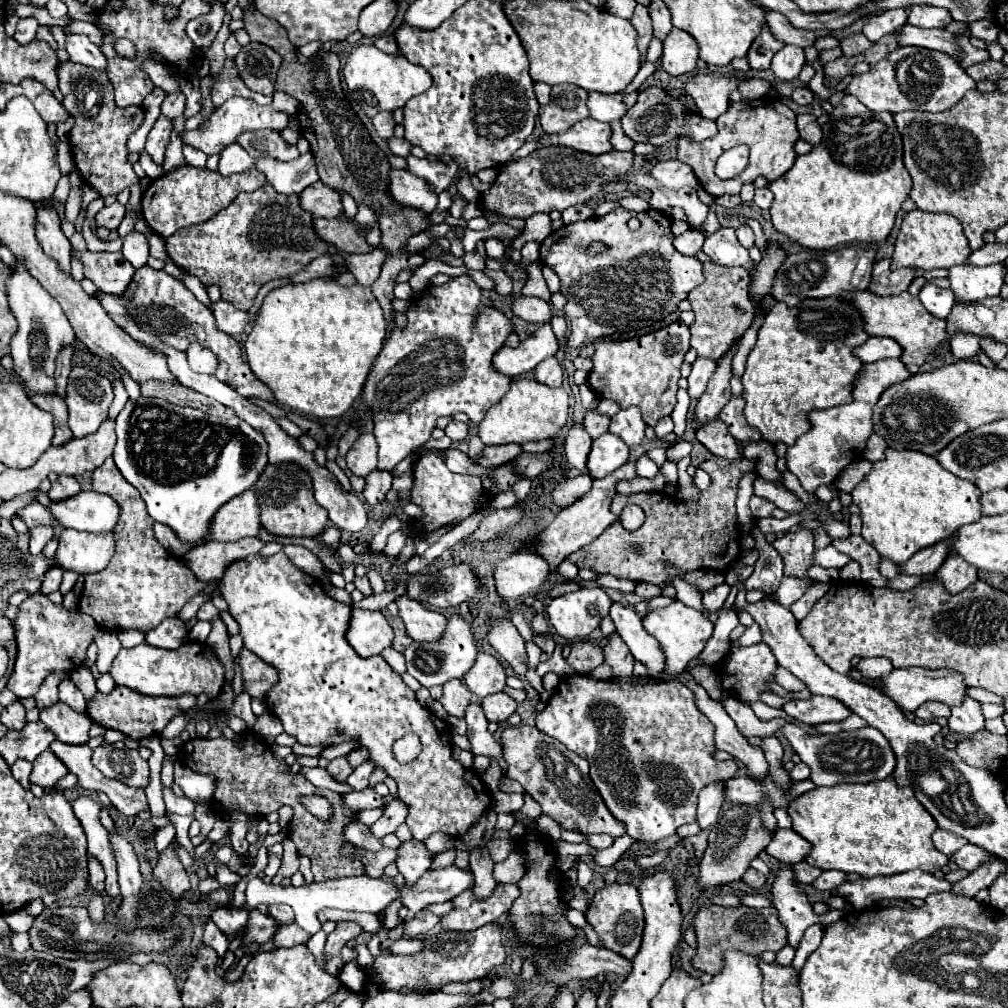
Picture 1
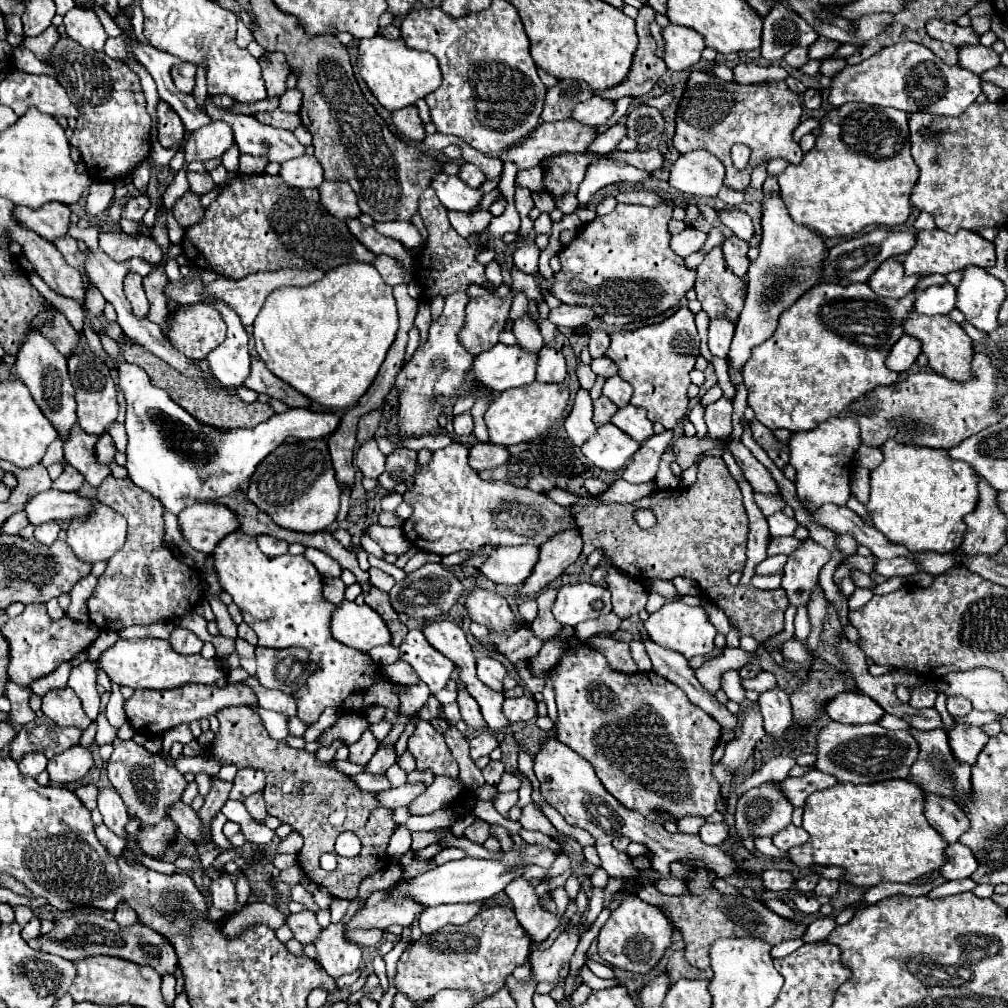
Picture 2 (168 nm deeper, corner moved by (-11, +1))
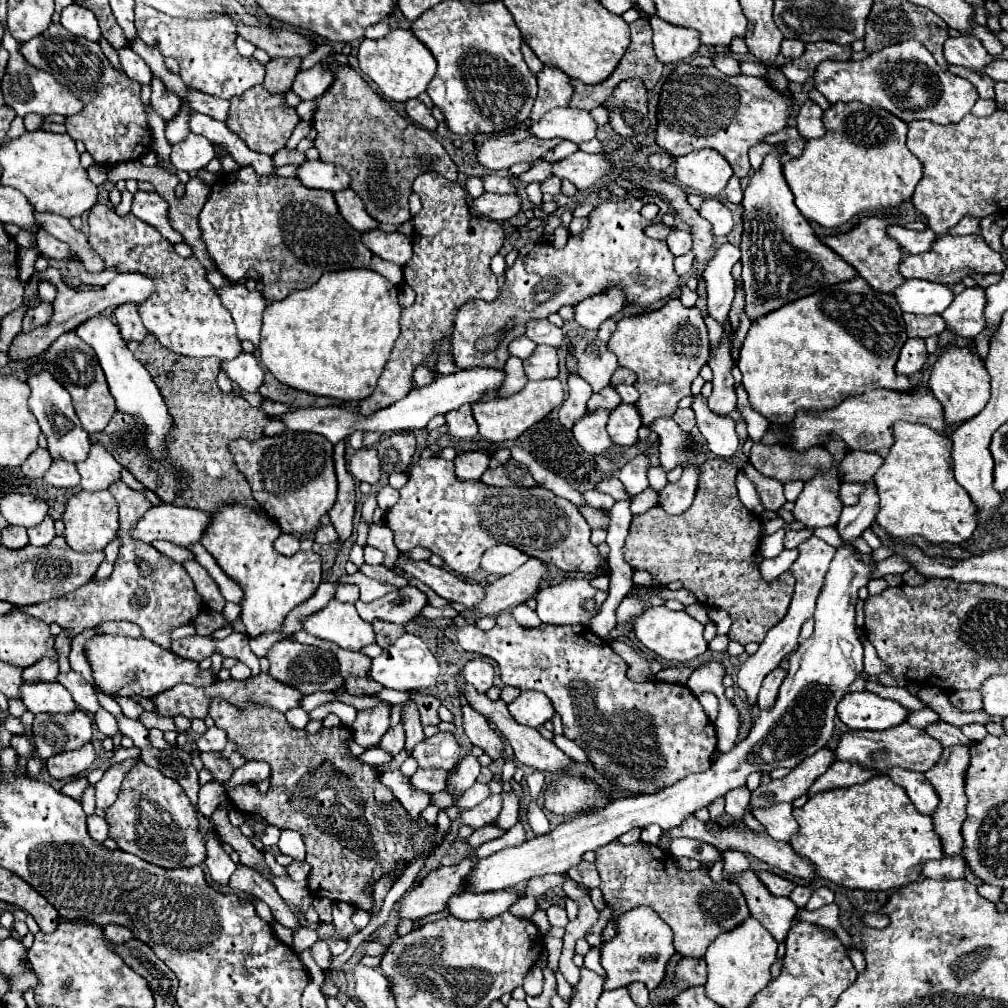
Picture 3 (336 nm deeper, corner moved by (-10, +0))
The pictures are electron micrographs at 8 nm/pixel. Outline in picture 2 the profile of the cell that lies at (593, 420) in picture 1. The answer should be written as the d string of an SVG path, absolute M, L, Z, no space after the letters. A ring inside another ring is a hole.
M603 395L595 401L595 413L593 413L593 423L597 425L597 427L601 427L601 425L605 425L605 423L609 423L609 419L613 417L617 413L617 407L609 401L609 399L605 399Z

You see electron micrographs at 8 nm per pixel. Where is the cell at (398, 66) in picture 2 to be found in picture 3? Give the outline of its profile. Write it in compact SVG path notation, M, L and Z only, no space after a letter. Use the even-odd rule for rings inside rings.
M390 30L380 40L362 40L356 58L362 72L378 84L388 100L394 102L406 102L410 98L416 98L426 90L436 74L436 60L432 52L428 52L428 48L410 30Z

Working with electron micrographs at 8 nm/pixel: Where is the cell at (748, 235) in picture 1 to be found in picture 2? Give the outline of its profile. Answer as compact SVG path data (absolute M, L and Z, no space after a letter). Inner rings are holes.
M723 209L723 211L719 211L719 219L721 219L737 237L741 237L741 239L745 239L745 241L749 241L749 239L753 237L753 233L755 233L751 217L749 217L747 213L743 213L743 211Z

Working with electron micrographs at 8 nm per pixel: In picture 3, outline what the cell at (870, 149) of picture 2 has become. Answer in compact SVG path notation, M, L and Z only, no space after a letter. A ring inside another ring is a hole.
M838 102L838 104L832 104L828 110L824 110L822 122L826 126L826 134L822 138L818 138L818 140L808 140L802 156L798 156L798 158L794 158L794 160L790 160L790 162L784 164L786 182L788 182L788 186L790 186L792 194L794 194L794 202L798 206L798 210L804 214L806 220L814 220L814 222L818 222L820 226L826 226L826 228L836 228L840 224L846 224L856 214L870 214L870 212L876 212L876 210L882 210L882 208L896 208L902 202L910 200L910 196L912 196L918 180L922 178L922 162L906 148L906 124L900 118L892 116L890 112L886 112L882 108L868 108L866 104L860 104L860 102L852 102L852 104Z

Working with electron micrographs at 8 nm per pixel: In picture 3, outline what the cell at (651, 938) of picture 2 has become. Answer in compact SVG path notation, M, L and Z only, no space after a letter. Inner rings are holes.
M634 908L620 916L618 934L608 944L602 944L602 966L606 970L606 988L614 990L630 982L644 982L654 990L666 976L666 964L674 956L672 930L656 916L652 908Z

